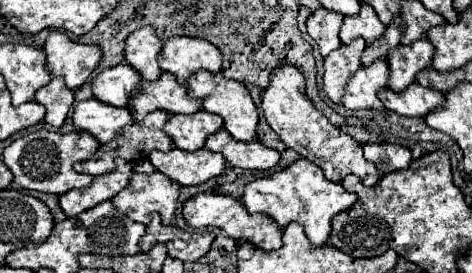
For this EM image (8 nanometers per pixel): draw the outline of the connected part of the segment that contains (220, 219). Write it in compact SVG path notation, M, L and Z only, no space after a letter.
M200 193L190 197L184 203L184 219L192 229L202 229L202 227L220 227L222 231L228 233L228 237L236 239L236 241L248 241L258 249L264 251L272 251L272 249L280 249L282 247L282 229L264 215L250 215L244 205L228 195L212 195L212 193Z

